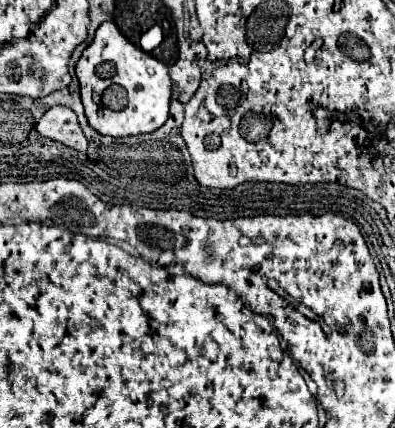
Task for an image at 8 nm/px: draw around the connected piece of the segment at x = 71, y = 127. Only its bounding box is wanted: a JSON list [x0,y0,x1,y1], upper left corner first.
[36,106,88,152]

